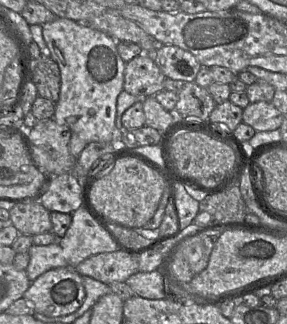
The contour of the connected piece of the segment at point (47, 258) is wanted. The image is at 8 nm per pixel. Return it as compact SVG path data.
M59 242L49 245L32 244L27 252L30 261L26 273L31 282L48 270L68 266Z

